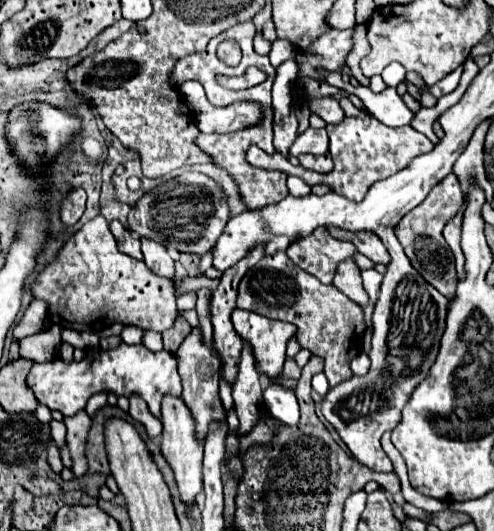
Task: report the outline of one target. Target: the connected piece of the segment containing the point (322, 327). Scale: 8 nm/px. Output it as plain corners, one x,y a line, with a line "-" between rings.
277,251
275,255
267,255
263,259
265,263
251,267
249,289
241,289
241,303
237,303
237,307
269,319
293,323
297,327
295,337
299,347
309,349
311,355
317,355
325,361
323,373
327,375
329,385
335,387
337,383
349,379
353,375
349,361
361,351
361,339
365,333
361,307
345,297
337,287
323,285
305,271
291,271
287,267
285,251

